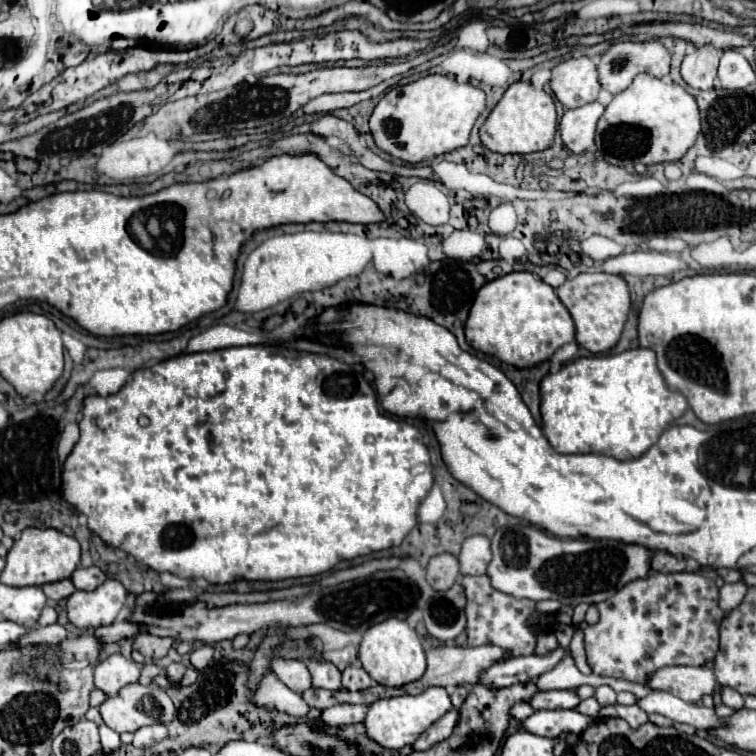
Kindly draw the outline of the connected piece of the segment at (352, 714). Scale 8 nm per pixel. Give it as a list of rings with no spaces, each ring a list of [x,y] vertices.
[[[338,704],[328,710],[322,710],[322,720],[330,726],[344,726],[344,724],[358,724],[364,722],[368,708],[366,706],[354,706],[354,704]]]

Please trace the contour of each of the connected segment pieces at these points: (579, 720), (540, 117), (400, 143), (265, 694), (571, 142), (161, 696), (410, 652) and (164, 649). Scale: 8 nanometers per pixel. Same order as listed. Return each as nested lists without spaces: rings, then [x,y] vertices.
[[[538,710],[522,722],[522,728],[536,736],[556,738],[562,732],[582,734],[590,722],[592,718],[582,716],[576,710]]]
[[[514,82],[508,86],[496,108],[480,126],[482,144],[498,154],[530,154],[546,150],[556,134],[554,100],[544,90],[534,90],[530,82]]]
[[[430,74],[384,94],[370,116],[370,132],[382,152],[402,162],[416,164],[466,146],[470,130],[484,106],[486,98],[480,88],[458,84],[442,74]]]
[[[268,672],[262,678],[262,682],[254,694],[254,700],[260,706],[270,706],[270,708],[276,708],[280,712],[300,716],[300,718],[304,718],[310,710],[308,704],[304,704],[302,696],[292,692],[290,688],[286,688],[272,672]]]
[[[590,102],[580,108],[564,112],[564,116],[560,118],[558,130],[564,146],[570,152],[582,154],[594,146],[594,130],[602,112],[604,112],[604,106],[598,102]]]
[[[128,684],[128,686],[124,686],[116,696],[106,698],[100,704],[98,710],[102,714],[104,724],[110,726],[112,730],[116,730],[118,734],[122,734],[122,732],[136,732],[138,728],[148,726],[148,724],[156,724],[156,722],[166,724],[176,714],[176,708],[174,708],[172,700],[168,698],[168,694],[162,688],[158,688],[158,686],[142,686],[142,684]]]
[[[388,618],[368,628],[368,632],[364,632],[358,658],[362,668],[382,686],[404,686],[418,680],[426,670],[426,656],[418,634],[398,618]]]
[[[142,632],[134,638],[134,644],[132,644],[132,650],[138,650],[140,654],[144,654],[146,658],[164,658],[168,654],[168,650],[174,646],[174,638],[160,638],[160,636],[154,636],[154,634],[148,634],[148,632]]]

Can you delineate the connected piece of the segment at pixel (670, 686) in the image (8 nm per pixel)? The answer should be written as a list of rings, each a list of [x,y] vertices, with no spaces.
[[[672,666],[672,668],[660,668],[660,672],[654,672],[648,680],[648,686],[656,690],[672,692],[674,696],[682,698],[688,704],[696,704],[702,700],[702,696],[714,696],[714,692],[720,688],[714,670],[706,666]]]

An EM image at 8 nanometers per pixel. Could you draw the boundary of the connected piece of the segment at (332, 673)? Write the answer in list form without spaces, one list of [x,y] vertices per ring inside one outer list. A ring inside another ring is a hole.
[[[312,660],[308,664],[308,668],[312,674],[312,686],[314,688],[328,688],[328,690],[340,690],[342,688],[341,672],[332,662]]]

